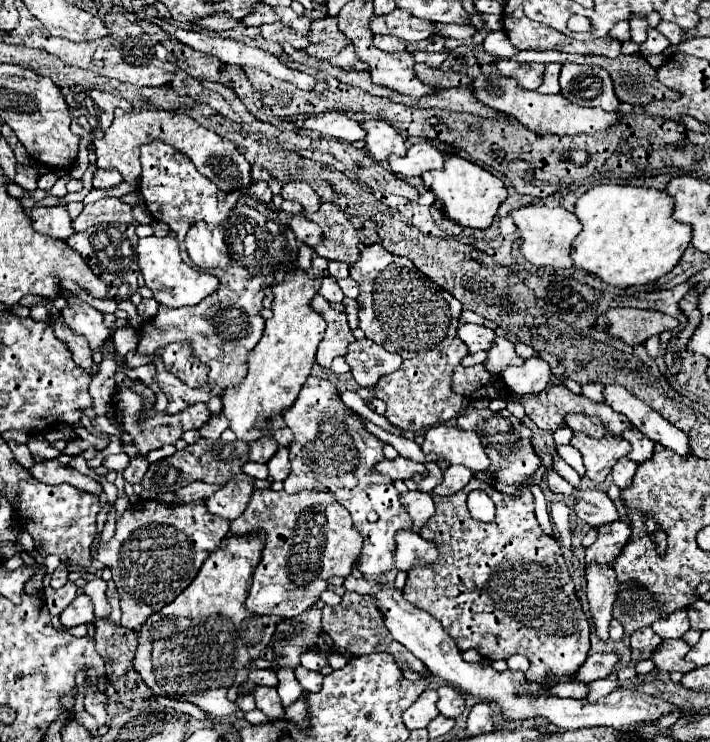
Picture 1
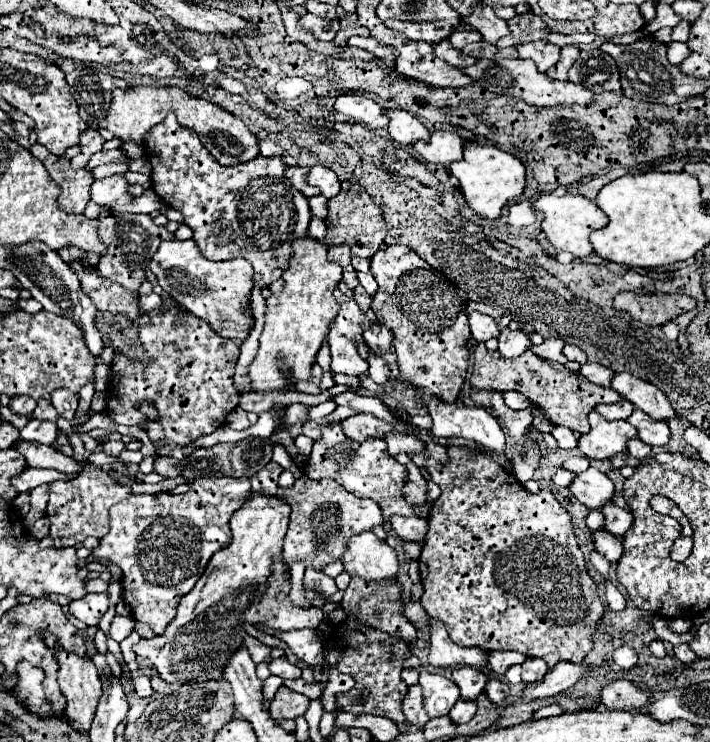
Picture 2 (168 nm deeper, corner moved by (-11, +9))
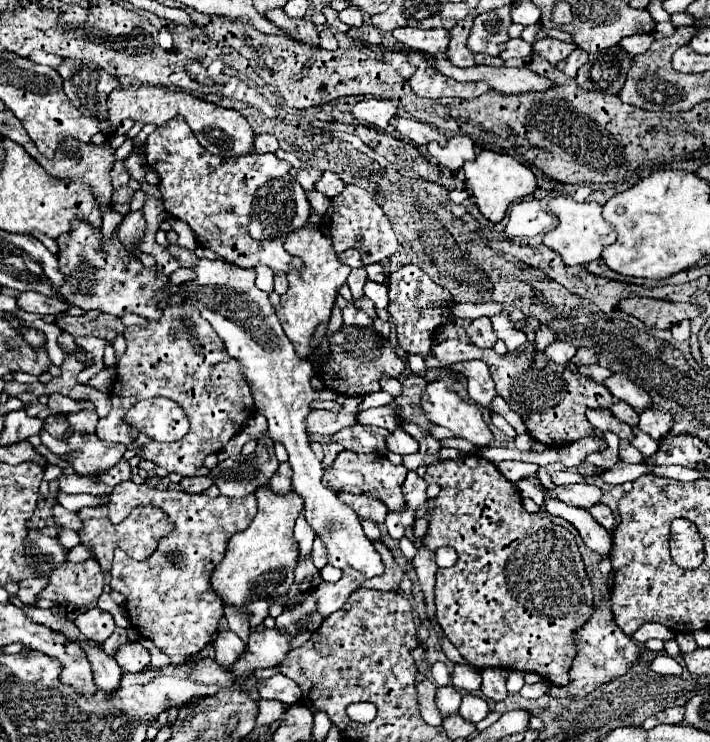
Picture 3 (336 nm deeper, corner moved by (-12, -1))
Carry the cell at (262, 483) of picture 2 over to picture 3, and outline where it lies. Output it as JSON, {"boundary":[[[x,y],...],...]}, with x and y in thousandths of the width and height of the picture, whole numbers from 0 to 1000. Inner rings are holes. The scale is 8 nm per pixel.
{"boundary":[[[394,624],[392,635],[380,646],[380,656],[389,664],[406,664],[411,659],[411,629],[408,629],[408,624]]]}

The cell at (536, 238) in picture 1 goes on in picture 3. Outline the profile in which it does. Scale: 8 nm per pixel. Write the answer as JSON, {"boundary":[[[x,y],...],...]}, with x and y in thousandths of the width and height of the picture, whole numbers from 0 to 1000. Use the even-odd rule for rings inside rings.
{"boundary":[[[783,265],[772,282],[786,290],[789,301],[783,309],[766,317],[766,330],[783,338],[800,357],[825,357],[845,349],[848,336],[868,325],[868,311],[848,295],[848,279],[842,274],[814,274],[806,265]]]}

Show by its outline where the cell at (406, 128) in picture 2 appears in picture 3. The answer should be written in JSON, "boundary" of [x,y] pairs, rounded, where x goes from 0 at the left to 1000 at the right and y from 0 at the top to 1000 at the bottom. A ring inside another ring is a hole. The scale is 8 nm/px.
{"boundary":[[[555,158],[549,163],[549,168],[561,177],[561,182],[583,195],[603,195],[606,190],[617,190],[620,195],[625,195],[631,187],[617,177],[608,174],[600,166],[592,166],[586,160],[566,160],[566,158]]]}

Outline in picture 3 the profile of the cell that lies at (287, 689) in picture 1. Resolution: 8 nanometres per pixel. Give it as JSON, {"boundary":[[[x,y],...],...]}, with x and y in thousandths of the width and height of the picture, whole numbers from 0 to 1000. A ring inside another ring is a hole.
{"boundary":[[[389,907],[380,915],[366,915],[361,923],[363,934],[369,942],[386,942],[386,945],[397,945],[400,950],[411,950],[420,947],[425,939],[425,931],[417,920],[411,920],[411,915]]]}

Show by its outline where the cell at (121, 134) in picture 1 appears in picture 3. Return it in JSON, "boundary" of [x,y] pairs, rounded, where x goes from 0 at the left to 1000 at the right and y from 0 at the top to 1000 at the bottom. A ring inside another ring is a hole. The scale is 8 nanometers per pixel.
{"boundary":[[[217,115],[161,120],[152,131],[152,158],[155,158],[158,168],[166,168],[172,160],[231,168],[234,163],[239,163],[239,152],[259,155],[262,166],[273,177],[276,187],[299,209],[310,209],[310,212],[321,214],[321,212],[335,212],[335,209],[355,204],[358,179],[355,179],[349,163],[330,147],[318,147],[318,144],[285,136],[285,133],[279,133],[262,123],[245,123],[245,120],[217,117]]]}

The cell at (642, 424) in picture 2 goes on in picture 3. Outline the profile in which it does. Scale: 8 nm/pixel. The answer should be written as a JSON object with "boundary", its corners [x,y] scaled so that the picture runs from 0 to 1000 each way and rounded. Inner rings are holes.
{"boundary":[[[913,549],[913,554],[901,557],[899,575],[907,584],[913,584],[918,592],[924,592],[924,594],[930,594],[932,586],[935,586],[935,581],[944,581],[946,573],[949,573],[949,565],[938,554],[927,554],[921,549]]]}

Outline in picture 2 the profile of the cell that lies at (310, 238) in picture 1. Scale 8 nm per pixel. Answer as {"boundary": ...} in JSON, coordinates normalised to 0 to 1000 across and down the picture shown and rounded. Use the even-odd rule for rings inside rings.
{"boundary":[[[452,263],[438,265],[435,268],[435,279],[438,279],[441,292],[446,292],[446,295],[458,295],[461,292],[461,268],[455,268]]]}

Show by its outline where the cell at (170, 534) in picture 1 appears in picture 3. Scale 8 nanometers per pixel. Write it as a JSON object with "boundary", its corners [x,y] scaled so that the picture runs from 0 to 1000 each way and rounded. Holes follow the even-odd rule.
{"boundary":[[[175,648],[161,656],[155,667],[152,689],[155,702],[175,702],[183,689],[200,678],[217,678],[228,683],[248,705],[248,716],[228,726],[223,743],[206,756],[189,756],[177,743],[161,743],[161,761],[155,770],[155,791],[177,805],[177,826],[186,845],[234,880],[237,885],[273,885],[279,883],[307,850],[315,829],[315,813],[296,788],[299,770],[315,753],[321,726],[330,718],[344,716],[361,694],[361,670],[344,673],[327,670],[293,670],[270,667],[262,662],[223,662],[206,651],[194,654]]]}

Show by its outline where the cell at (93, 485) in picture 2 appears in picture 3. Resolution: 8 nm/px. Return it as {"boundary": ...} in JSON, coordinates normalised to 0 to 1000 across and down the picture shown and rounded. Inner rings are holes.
{"boundary":[[[149,678],[141,681],[141,683],[132,683],[132,686],[121,683],[121,686],[115,686],[110,694],[113,694],[115,702],[118,702],[118,716],[113,716],[113,726],[115,726],[118,735],[130,737],[130,745],[135,748],[135,753],[138,753],[138,759],[141,759],[141,764],[144,764],[146,772],[155,770],[158,745],[161,745],[163,737],[172,737],[172,740],[175,740],[183,751],[189,751],[192,756],[203,756],[203,753],[208,753],[208,751],[220,743],[225,726],[231,726],[237,718],[245,716],[245,705],[237,699],[237,694],[234,694],[225,683],[217,683],[217,681],[200,681],[200,683],[186,686],[183,697],[175,699],[172,705],[166,705],[166,708],[155,705]]]}

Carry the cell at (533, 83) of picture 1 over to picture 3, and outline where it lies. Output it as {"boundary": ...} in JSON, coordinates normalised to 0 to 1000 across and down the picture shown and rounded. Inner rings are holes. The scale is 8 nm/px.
{"boundary":[[[761,53],[752,58],[752,69],[763,77],[769,77],[777,88],[786,88],[792,80],[797,80],[811,66],[811,58],[806,55],[786,55],[786,53]]]}

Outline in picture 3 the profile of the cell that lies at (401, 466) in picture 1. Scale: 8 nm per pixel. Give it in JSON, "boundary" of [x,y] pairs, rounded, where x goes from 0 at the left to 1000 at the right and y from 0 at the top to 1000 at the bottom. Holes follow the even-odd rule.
{"boundary":[[[561,575],[555,584],[549,584],[544,589],[544,600],[549,608],[563,611],[563,613],[575,613],[575,611],[589,608],[589,594],[580,586],[575,586],[566,575]]]}

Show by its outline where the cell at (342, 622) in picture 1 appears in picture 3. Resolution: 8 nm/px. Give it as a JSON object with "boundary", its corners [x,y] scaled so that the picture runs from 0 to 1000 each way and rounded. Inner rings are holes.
{"boundary":[[[527,729],[527,737],[530,737],[530,743],[535,745],[535,751],[538,751],[544,767],[541,767],[541,775],[515,783],[513,791],[515,791],[515,794],[532,794],[532,796],[561,796],[561,794],[563,794],[561,788],[563,788],[563,780],[566,780],[569,770],[561,764],[561,759],[555,756],[549,740],[546,740],[538,729]]]}

